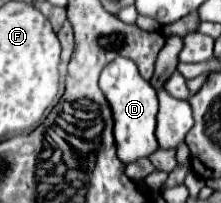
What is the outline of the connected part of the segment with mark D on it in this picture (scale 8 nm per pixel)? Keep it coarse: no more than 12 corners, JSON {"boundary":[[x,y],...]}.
{"boundary":[[129,58],[99,78],[117,156],[151,156],[157,94]]}

